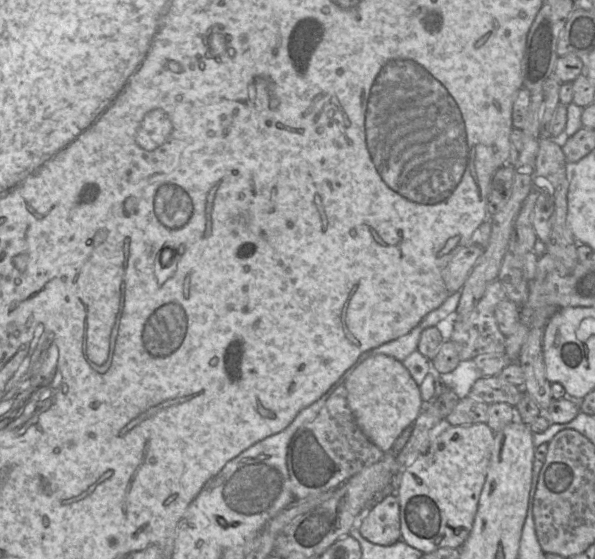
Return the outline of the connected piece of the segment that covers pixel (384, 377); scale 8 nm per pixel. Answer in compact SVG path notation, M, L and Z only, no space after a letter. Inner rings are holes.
M376 354L364 359L346 379L347 403L362 433L384 453L391 450L397 438L409 426L412 426L423 408L419 386L402 362L395 358Z

